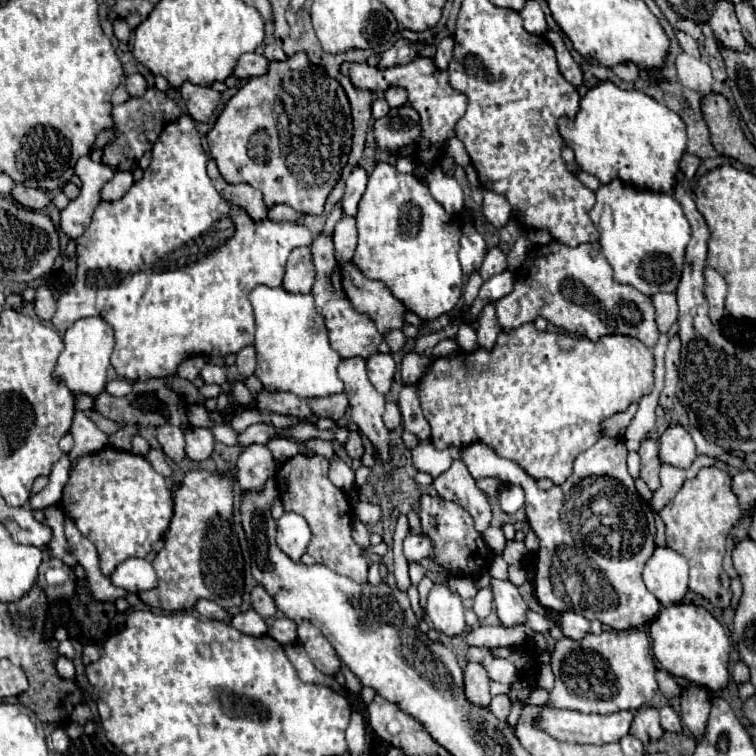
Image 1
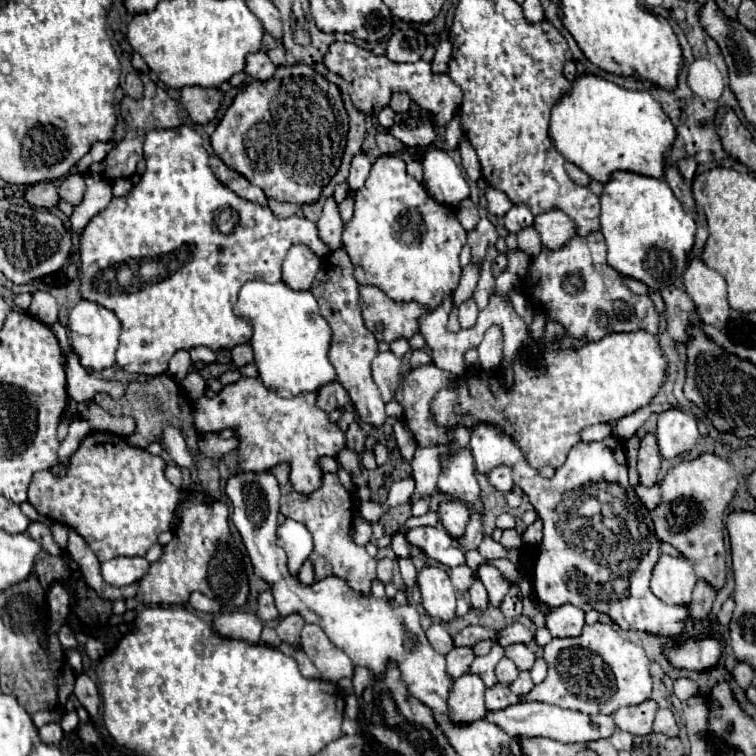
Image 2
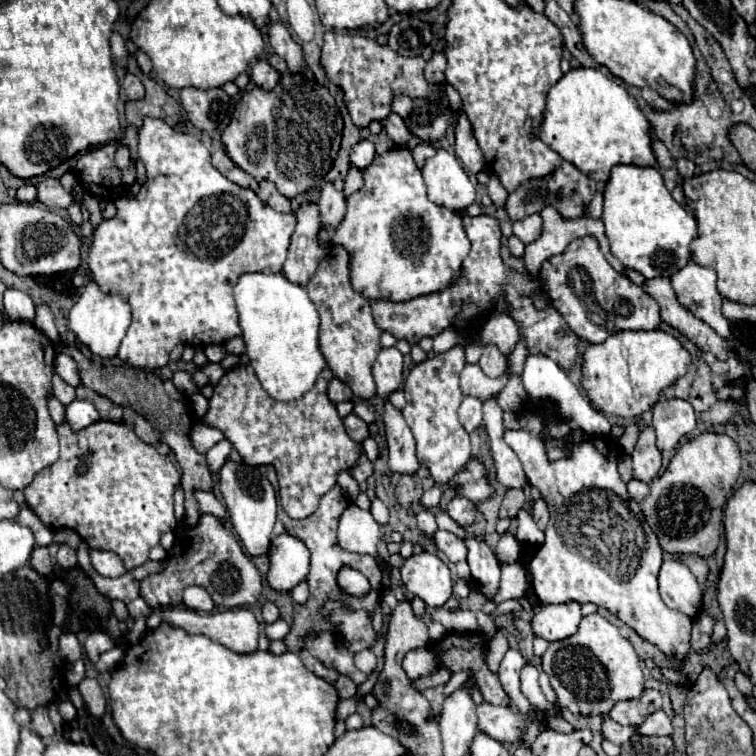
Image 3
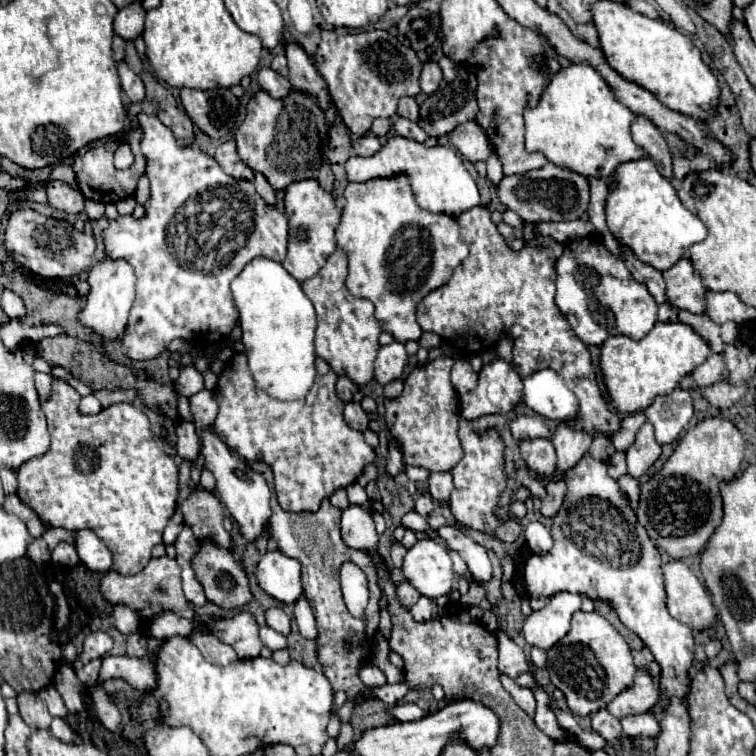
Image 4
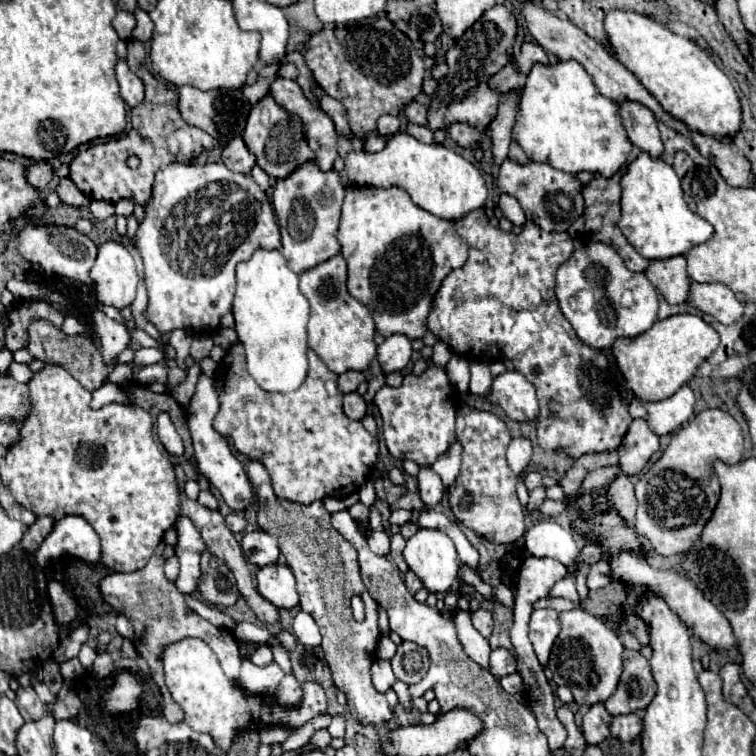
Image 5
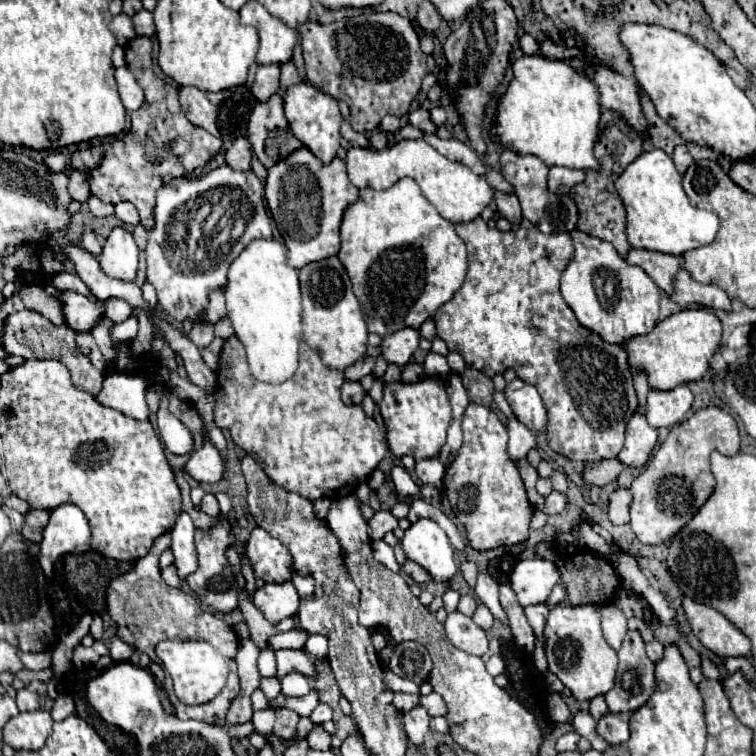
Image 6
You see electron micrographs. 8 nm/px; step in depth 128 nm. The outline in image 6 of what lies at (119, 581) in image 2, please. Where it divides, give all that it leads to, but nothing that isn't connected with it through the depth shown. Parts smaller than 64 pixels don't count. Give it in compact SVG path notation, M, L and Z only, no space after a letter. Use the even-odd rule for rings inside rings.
M60 504L58 508L50 510L50 522L44 528L38 554L48 582L52 582L54 560L58 560L62 554L82 554L90 550L90 536L88 520L76 504Z

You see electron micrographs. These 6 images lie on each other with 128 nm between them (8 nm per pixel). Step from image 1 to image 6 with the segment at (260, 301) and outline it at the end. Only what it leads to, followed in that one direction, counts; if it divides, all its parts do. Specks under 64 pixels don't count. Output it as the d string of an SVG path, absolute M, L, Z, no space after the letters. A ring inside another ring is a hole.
M274 238L252 240L230 264L224 296L228 318L246 348L254 378L270 384L292 378L298 364L298 342L304 338L298 270L288 266L286 246Z

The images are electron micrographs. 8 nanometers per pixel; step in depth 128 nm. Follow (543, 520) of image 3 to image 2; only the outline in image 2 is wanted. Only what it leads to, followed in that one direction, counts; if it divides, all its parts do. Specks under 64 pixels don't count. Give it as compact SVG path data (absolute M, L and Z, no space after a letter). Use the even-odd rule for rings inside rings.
M536 518L536 522L532 522L526 532L522 534L522 542L524 544L540 544L542 542L542 520Z

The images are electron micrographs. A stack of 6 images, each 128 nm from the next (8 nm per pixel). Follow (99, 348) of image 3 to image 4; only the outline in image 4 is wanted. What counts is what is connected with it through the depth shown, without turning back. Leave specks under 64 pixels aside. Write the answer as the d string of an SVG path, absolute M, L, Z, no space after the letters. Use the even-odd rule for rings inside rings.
M104 256L88 272L88 284L90 284L90 294L88 294L86 308L78 314L80 322L92 328L100 338L122 336L128 324L128 312L134 304L134 284L136 284L134 268L122 258Z

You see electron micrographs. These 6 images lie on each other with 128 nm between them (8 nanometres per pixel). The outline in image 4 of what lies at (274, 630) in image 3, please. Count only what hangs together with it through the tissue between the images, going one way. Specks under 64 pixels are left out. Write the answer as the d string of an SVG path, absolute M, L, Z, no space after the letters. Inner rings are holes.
M266 626L260 628L260 640L262 640L262 644L264 644L268 650L272 650L272 652L282 650L282 642L284 642L282 636L276 634L274 630L268 630Z

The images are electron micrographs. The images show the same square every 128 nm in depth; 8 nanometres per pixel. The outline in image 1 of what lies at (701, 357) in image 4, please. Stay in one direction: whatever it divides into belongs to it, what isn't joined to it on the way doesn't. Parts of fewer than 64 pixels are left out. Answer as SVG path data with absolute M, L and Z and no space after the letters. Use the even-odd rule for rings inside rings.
M524 324L524 326L520 326L520 328L512 330L512 332L500 332L500 336L498 336L498 340L496 340L492 350L478 348L472 354L460 350L458 356L454 356L454 358L434 360L432 366L428 368L428 372L418 382L418 394L420 394L424 416L426 416L428 424L430 424L430 428L432 428L432 444L436 448L446 448L448 444L456 444L456 446L462 448L462 446L468 446L472 442L484 442L484 444L492 446L498 452L498 456L504 456L508 460L518 462L534 480L550 478L554 484L562 484L572 474L572 460L580 452L590 448L600 438L600 422L604 418L616 414L616 412L626 410L632 402L636 402L642 396L650 394L652 386L654 386L654 356L652 356L652 350L646 348L634 336L610 334L610 336L602 336L598 342L590 342L588 338L576 338L576 336L568 336L568 334L538 332L534 328L534 324Z

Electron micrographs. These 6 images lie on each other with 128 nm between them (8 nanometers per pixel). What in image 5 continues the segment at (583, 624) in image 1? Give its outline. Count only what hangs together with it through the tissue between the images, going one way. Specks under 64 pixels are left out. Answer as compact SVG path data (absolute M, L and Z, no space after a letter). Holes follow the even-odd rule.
M599 560L591 565L586 585L588 590L598 589L608 585L612 581L612 572L607 562ZM536 608L530 616L530 642L534 646L534 652L540 660L540 666L544 668L548 664L550 648L560 632L560 620L558 612L550 608Z

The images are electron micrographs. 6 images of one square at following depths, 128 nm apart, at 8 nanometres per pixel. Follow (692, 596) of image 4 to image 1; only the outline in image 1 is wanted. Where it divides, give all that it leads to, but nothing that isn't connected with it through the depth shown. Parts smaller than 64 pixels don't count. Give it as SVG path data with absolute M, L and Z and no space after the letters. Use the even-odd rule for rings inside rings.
M656 548L644 568L644 582L664 606L678 604L688 592L688 562L670 548Z

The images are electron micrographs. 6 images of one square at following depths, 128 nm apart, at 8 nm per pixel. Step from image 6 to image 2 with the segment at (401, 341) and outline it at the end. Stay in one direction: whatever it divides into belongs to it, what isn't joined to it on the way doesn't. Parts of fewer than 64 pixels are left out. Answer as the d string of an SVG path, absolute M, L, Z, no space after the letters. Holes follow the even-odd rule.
M380 352L372 360L372 378L384 402L390 402L400 384L400 360L392 352ZM396 420L396 424L394 424L394 438L396 438L396 446L398 446L398 452L400 452L400 458L404 462L412 462L414 450L416 450L416 440L414 440L412 432L404 426L402 420Z

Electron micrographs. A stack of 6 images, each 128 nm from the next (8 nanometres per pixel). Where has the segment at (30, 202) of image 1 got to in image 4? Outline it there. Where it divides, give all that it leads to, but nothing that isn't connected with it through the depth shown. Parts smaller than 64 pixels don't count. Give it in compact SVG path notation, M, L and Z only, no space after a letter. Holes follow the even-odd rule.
M48 182L46 184L46 194L48 194L50 204L58 210L72 212L72 214L84 212L86 198L82 196L82 192L78 188L72 188L66 182Z

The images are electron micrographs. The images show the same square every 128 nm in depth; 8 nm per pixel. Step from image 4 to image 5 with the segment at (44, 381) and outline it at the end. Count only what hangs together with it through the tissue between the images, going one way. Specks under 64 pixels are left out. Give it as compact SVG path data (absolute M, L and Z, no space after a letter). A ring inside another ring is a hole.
M12 362L8 366L8 374L18 380L18 382L28 382L32 378L32 370L26 366L26 364L18 364L18 362Z

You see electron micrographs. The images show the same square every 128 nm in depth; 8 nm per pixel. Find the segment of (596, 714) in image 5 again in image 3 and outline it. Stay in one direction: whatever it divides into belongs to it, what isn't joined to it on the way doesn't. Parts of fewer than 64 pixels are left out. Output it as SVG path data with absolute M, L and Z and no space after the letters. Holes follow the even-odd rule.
M604 716L604 722L602 722L602 734L606 740L614 742L614 744L624 744L630 740L630 736L634 734L634 728L632 726L622 726L618 722L614 722L612 718Z

